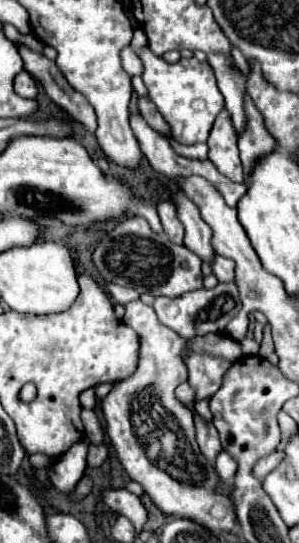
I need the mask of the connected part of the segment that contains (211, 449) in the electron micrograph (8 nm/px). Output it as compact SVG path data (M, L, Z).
M194 413L194 425L196 425L196 439L198 439L202 455L206 455L206 457L210 457L210 461L214 461L218 451L222 449L216 427L212 423L206 423L198 413Z

